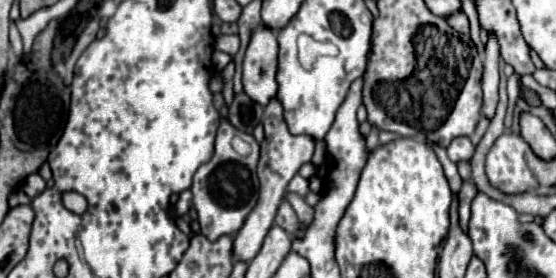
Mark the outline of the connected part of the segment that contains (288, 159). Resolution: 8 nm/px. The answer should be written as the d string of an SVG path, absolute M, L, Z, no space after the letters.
M278 98L270 100L270 104L264 110L264 118L262 118L262 126L266 132L266 138L260 146L260 162L258 162L258 178L260 178L260 200L256 204L256 208L248 214L244 226L240 228L240 232L234 236L234 258L236 260L252 260L260 248L262 242L268 234L268 230L274 224L274 216L276 210L286 194L286 186L292 180L292 176L300 170L302 164L312 160L314 154L314 138L312 136L292 136L286 120L284 120L284 108L280 104Z

